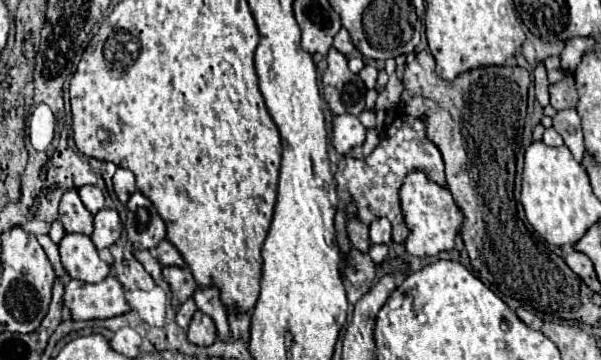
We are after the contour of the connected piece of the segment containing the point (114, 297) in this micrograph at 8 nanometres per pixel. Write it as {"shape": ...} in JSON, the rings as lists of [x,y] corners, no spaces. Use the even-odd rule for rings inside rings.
{"shape":[[[107,276],[97,284],[71,280],[65,284],[63,304],[69,308],[73,320],[105,320],[129,310],[123,286],[115,276]]]}

